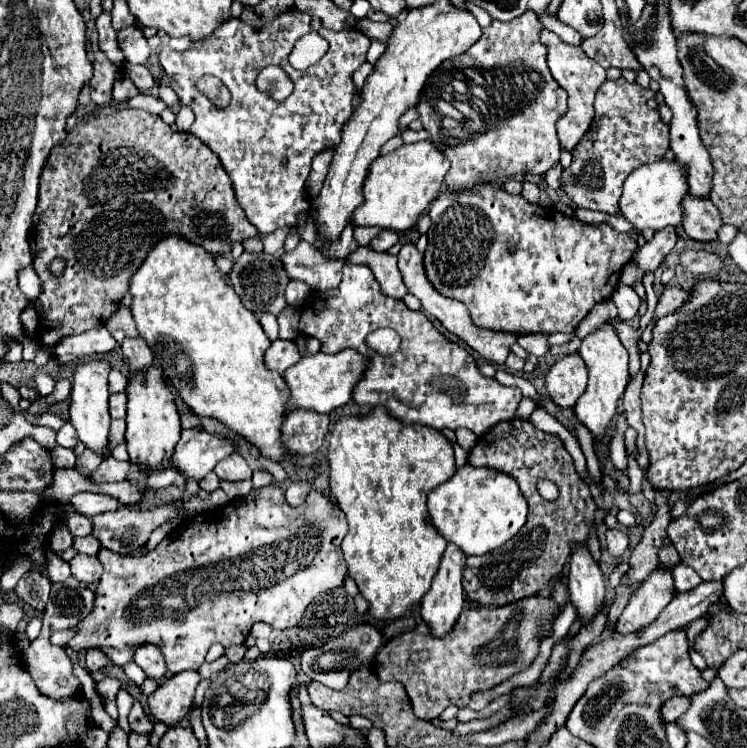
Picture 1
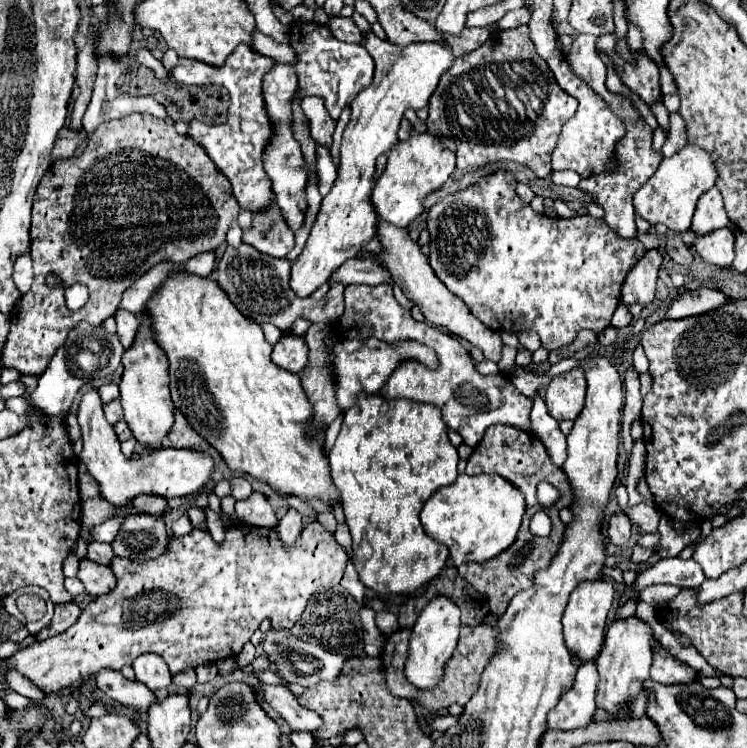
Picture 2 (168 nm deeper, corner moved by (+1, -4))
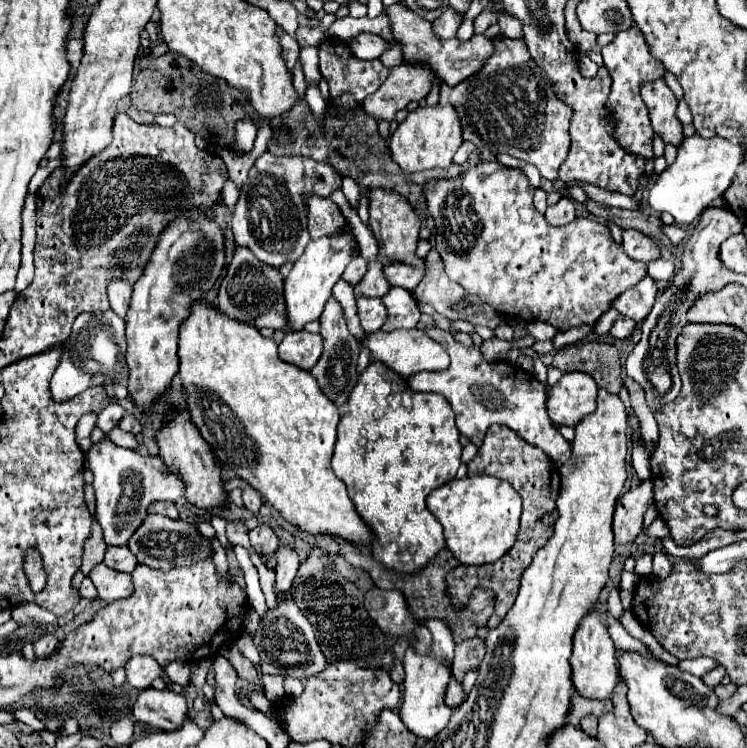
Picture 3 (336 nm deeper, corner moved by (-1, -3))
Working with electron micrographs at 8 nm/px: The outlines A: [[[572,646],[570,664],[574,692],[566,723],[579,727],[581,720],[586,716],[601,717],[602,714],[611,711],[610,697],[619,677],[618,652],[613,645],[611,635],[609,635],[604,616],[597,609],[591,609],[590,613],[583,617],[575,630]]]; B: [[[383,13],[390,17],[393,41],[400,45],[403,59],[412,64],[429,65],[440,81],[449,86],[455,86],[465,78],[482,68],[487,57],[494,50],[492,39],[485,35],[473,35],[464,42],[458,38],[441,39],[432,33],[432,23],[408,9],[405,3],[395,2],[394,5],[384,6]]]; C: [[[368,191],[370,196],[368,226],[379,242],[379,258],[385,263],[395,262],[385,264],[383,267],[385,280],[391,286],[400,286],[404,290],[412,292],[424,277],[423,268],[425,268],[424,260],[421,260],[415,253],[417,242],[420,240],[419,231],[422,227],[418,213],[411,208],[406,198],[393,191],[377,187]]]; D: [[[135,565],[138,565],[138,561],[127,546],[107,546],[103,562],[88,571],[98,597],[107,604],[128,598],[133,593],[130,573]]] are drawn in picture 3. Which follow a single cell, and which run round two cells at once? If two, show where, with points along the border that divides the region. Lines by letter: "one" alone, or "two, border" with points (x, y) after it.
A: two, border (574, 689), (587, 697), (609, 699)
B: one
C: two, border (395, 263), (402, 262), (422, 268)
D: two, border (102, 562), (114, 569), (129, 573)

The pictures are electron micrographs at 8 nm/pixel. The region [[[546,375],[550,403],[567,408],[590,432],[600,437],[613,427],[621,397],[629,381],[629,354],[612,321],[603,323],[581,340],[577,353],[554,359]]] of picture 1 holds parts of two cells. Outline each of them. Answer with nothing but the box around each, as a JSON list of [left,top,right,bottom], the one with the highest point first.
[[571,321,629,437],[546,353,588,409]]

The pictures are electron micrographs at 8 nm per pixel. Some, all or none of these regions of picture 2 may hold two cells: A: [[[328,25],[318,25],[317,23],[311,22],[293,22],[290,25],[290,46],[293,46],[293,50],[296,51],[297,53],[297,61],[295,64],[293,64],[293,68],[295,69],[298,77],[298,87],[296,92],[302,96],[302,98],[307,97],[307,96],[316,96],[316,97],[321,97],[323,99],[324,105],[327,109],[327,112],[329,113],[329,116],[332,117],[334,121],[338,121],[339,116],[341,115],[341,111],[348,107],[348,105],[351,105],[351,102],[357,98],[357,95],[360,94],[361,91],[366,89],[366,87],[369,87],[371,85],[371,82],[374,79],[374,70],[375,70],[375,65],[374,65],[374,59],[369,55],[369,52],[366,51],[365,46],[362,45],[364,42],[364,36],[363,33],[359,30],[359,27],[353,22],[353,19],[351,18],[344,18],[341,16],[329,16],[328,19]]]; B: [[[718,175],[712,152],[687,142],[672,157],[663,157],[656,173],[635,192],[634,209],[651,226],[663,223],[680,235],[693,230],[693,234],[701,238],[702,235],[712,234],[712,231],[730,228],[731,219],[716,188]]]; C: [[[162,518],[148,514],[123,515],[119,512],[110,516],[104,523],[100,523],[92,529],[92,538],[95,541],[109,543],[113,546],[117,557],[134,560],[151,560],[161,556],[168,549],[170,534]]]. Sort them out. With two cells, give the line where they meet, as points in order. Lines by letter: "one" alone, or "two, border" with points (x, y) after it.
A: two, border (327, 25), (330, 31), (340, 40), (361, 44)
B: two, border (715, 186), (696, 202), (690, 229)
C: two, border (124, 515), (123, 522), (116, 536), (109, 543)

